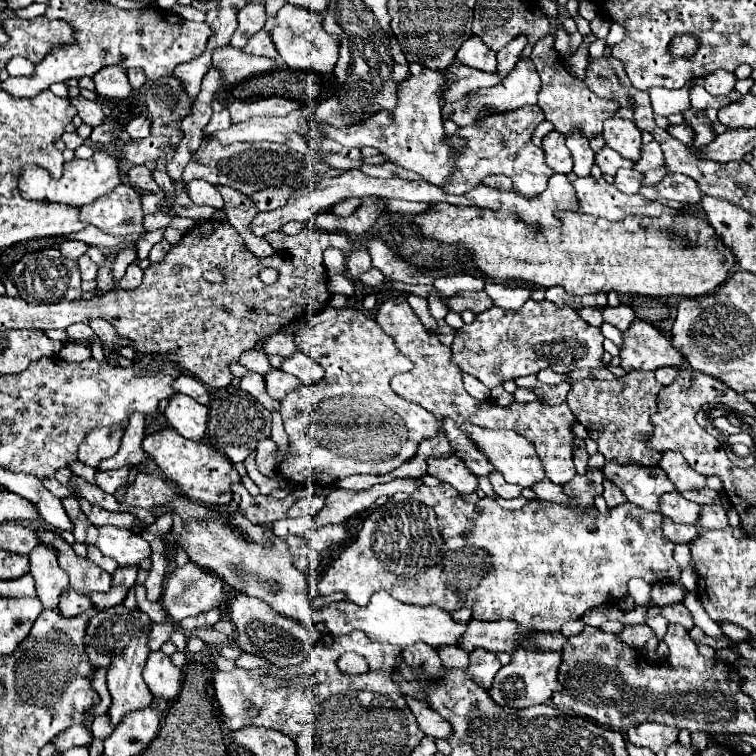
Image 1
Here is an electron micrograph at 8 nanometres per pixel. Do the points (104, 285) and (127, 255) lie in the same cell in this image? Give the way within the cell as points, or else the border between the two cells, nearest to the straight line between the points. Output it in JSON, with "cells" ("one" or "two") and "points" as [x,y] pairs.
{"cells":"two","points":[[116,251],[116,257],[111,267],[111,275],[113,281],[116,284]]}

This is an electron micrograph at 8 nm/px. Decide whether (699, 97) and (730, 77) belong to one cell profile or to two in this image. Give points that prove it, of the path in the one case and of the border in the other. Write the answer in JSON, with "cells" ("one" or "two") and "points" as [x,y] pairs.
{"cells":"two","points":[[700,82],[703,83],[706,92],[709,92],[714,96],[728,95],[733,89],[735,89]]}

